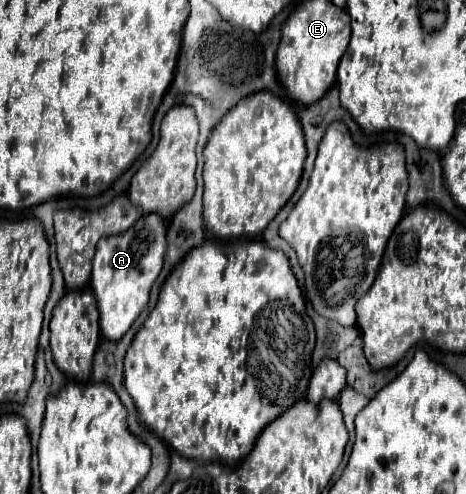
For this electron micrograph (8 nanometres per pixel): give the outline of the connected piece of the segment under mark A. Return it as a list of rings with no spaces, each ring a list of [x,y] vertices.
[[[158,214],[140,218],[124,234],[100,240],[96,256],[92,258],[90,288],[98,304],[100,332],[104,338],[116,342],[130,330],[138,314],[148,304],[148,294],[162,270],[164,254],[166,254],[166,222]]]

